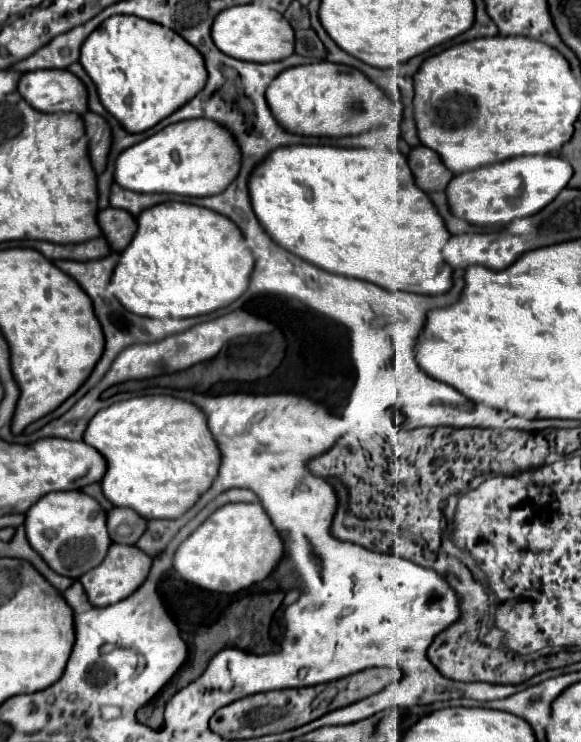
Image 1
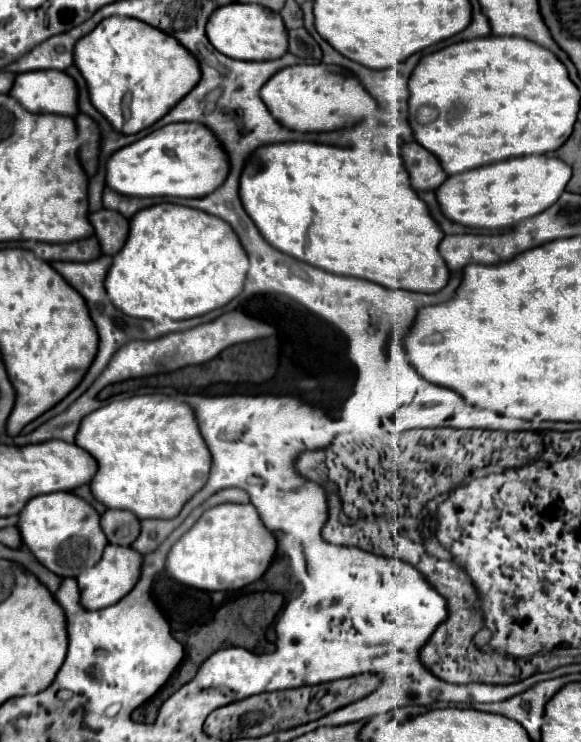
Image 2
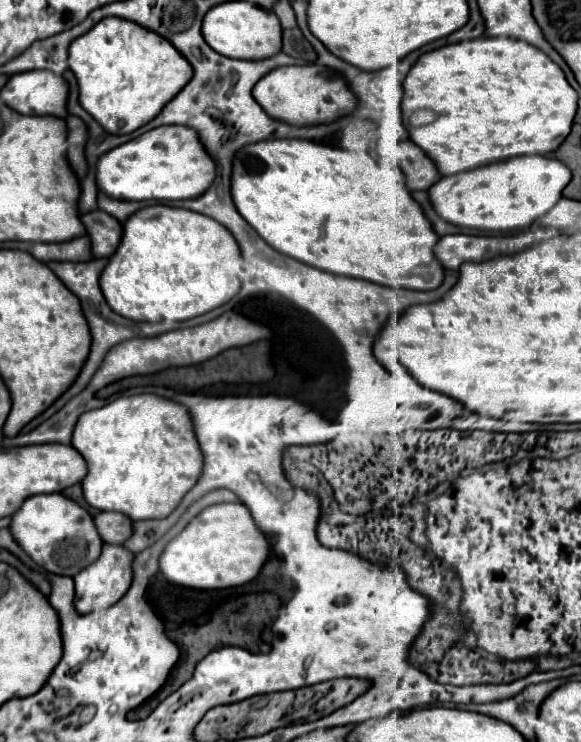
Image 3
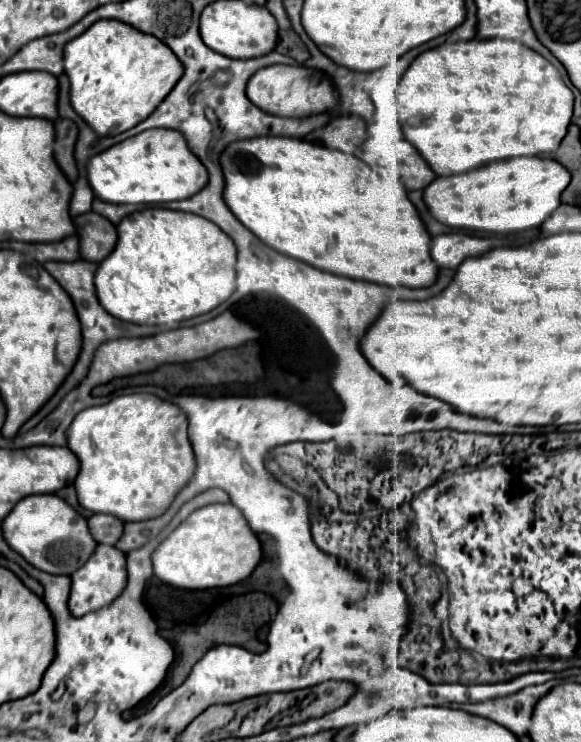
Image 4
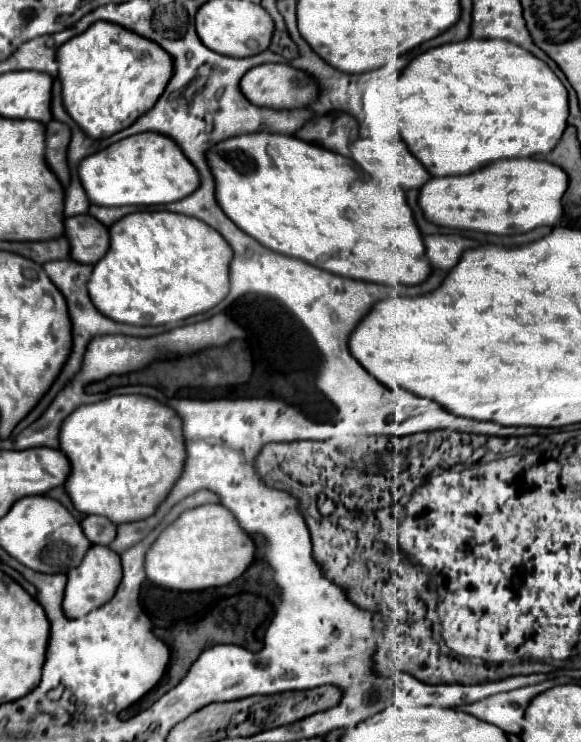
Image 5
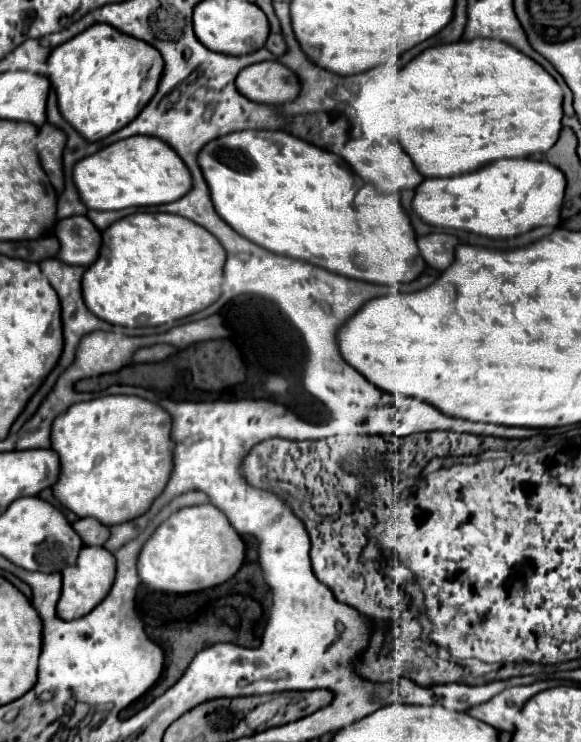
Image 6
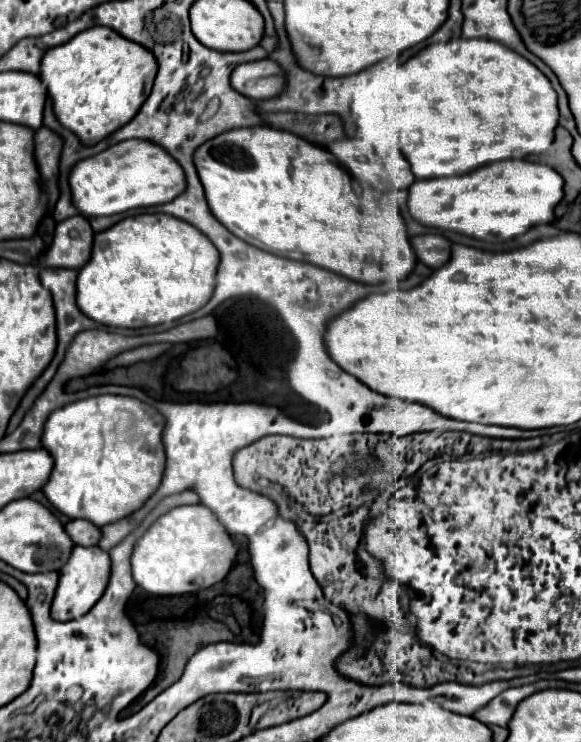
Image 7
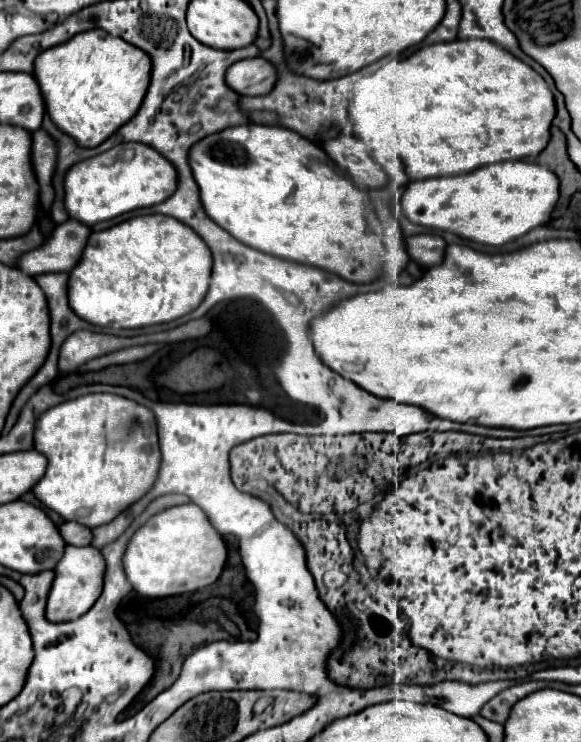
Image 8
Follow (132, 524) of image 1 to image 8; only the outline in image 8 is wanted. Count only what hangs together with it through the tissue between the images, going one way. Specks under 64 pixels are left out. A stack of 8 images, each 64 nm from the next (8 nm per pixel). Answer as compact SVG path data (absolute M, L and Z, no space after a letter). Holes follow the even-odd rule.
M64 522L62 526L58 526L58 532L70 546L88 546L92 540L92 532L88 528L72 522Z

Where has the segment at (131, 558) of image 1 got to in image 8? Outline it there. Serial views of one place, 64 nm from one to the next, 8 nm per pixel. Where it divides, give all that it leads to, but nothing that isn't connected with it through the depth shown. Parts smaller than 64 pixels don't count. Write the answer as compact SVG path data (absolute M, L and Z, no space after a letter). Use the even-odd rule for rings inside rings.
M66 546L64 556L58 560L54 568L54 582L46 602L46 618L50 622L68 622L86 614L102 592L102 580L104 580L104 558L96 548Z

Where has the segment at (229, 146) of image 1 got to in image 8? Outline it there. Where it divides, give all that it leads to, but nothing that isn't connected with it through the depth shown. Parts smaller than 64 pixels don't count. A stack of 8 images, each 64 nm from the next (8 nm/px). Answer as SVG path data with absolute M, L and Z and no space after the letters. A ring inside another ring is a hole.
M130 142L130 144L118 144L116 148L112 148L104 154L88 158L86 162L74 164L64 178L64 208L72 220L78 220L84 226L92 228L94 224L104 222L104 220L112 220L124 212L132 212L136 208L148 208L158 202L164 202L168 196L172 196L174 190L176 190L176 170L172 168L172 164L162 154L158 154L154 148L150 148L146 144ZM122 150L134 152L130 162L122 162L118 158Z

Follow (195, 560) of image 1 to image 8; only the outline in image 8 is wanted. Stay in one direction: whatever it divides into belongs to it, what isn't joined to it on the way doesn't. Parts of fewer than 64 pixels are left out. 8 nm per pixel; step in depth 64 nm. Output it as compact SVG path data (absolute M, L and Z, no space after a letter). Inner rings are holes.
M194 504L172 506L172 508L166 508L158 514L154 514L150 520L146 520L146 524L142 524L136 530L136 534L130 538L130 542L124 550L124 556L122 556L122 568L124 568L124 574L126 574L132 590L146 598L164 598L164 596L196 592L218 580L218 576L224 568L224 562L226 562L226 546L224 546L220 534L208 524L208 518Z

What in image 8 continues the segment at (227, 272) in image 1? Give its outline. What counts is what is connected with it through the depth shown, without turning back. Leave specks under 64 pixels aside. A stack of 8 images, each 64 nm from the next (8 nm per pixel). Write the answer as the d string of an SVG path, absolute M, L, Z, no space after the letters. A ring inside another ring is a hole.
M160 214L128 218L108 230L92 232L78 264L68 272L68 304L76 316L100 328L144 328L172 322L192 312L210 282L212 258L208 246L186 224Z

